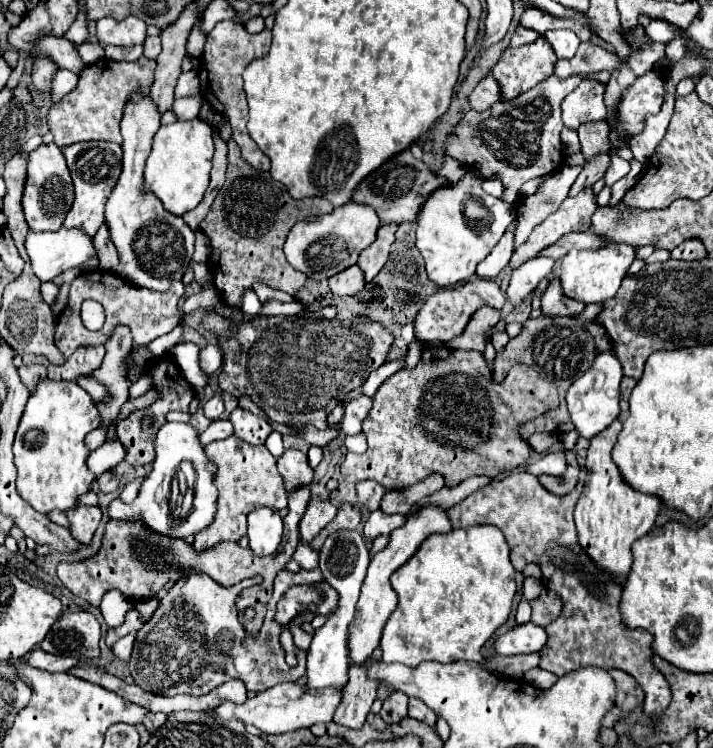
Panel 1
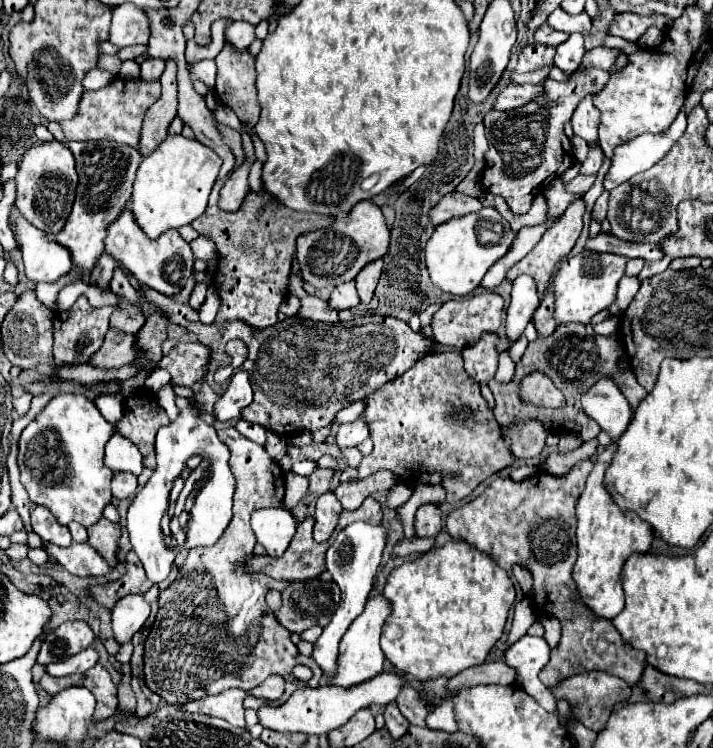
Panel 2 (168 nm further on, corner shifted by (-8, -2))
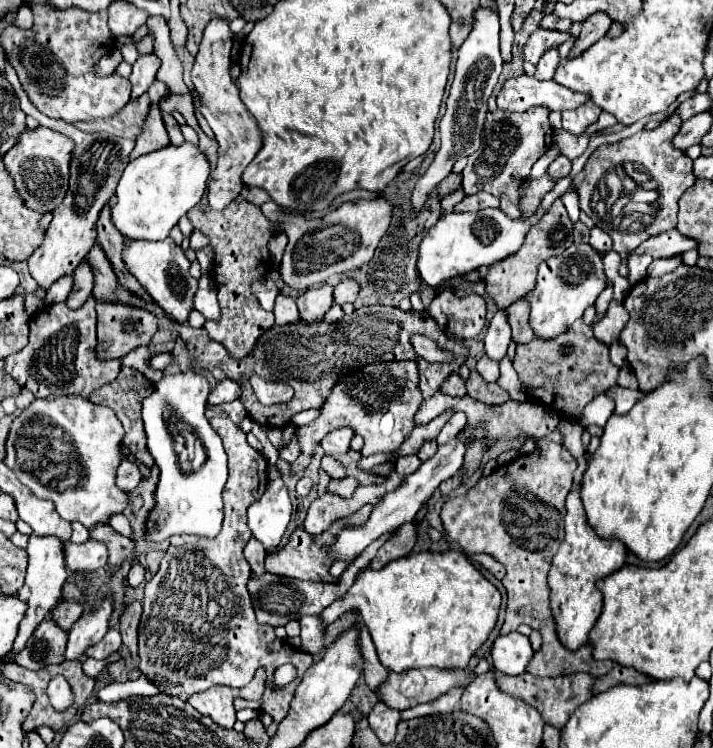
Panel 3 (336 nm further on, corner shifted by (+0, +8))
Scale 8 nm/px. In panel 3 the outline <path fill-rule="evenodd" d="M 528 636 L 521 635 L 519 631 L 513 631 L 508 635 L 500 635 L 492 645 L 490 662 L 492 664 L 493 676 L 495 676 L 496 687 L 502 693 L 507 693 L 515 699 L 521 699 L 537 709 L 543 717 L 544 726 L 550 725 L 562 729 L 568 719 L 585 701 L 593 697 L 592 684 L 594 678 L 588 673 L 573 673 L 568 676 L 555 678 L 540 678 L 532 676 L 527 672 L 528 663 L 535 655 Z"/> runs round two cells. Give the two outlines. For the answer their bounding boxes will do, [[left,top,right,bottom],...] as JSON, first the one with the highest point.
[[490,631,535,676],[492,670,594,729]]

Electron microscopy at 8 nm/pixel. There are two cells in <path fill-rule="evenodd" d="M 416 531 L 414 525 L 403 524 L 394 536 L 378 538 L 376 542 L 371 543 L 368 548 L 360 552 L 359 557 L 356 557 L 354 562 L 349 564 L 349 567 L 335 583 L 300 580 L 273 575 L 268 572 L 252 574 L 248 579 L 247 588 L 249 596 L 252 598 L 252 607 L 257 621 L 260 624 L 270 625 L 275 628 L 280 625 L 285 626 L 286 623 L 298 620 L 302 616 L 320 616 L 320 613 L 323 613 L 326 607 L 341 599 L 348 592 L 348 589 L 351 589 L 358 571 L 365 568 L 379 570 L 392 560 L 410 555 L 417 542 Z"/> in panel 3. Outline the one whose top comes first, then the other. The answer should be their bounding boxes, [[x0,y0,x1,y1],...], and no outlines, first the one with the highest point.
[[368,524,417,570],[247,536,388,628]]

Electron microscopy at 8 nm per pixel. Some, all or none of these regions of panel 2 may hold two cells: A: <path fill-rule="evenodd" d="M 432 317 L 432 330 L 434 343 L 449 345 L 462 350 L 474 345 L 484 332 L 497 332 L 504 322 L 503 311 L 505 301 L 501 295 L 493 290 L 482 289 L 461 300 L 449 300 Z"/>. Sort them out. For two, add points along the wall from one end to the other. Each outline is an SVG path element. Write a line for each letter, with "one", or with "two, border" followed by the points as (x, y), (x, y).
A: one

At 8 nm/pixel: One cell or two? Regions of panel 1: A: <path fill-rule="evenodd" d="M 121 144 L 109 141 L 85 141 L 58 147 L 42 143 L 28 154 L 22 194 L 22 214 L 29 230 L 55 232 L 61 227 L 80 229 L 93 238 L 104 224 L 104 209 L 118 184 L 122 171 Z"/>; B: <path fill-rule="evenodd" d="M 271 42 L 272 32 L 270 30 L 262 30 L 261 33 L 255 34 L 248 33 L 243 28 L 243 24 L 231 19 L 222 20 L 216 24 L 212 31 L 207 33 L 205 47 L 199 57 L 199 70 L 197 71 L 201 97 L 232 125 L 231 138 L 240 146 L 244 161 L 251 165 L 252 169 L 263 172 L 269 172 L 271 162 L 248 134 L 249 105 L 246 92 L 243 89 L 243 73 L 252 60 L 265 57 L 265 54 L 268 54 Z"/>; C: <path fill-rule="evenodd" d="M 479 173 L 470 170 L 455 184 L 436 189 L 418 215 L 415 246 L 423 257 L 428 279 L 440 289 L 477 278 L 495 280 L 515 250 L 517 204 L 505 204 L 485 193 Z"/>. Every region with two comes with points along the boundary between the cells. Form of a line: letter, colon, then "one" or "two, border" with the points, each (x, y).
A: two, border (62, 148), (61, 153), (65, 158), (74, 192), (72, 202), (61, 224), (62, 226)
B: one
C: two, border (515, 220), (505, 229), (489, 253), (476, 266), (475, 274)

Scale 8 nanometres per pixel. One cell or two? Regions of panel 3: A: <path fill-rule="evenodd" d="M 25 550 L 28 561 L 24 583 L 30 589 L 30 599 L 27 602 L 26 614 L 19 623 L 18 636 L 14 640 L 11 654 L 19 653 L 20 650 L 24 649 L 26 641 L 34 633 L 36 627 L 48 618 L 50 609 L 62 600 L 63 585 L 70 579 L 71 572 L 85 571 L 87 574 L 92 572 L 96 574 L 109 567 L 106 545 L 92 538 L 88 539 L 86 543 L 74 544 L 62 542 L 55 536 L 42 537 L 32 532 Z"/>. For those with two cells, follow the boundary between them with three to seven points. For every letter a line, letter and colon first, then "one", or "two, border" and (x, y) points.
A: two, border (66, 543), (63, 548), (64, 563), (70, 572)

